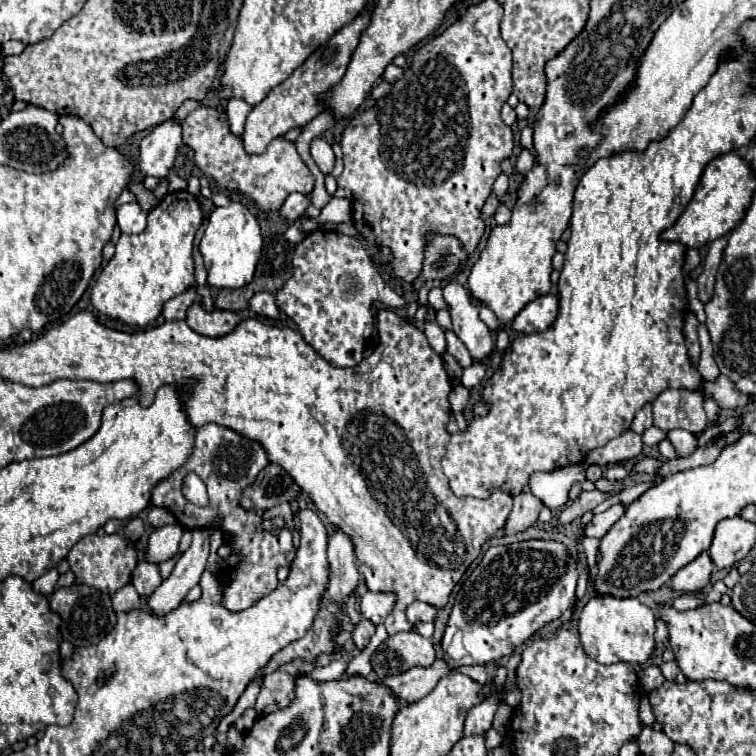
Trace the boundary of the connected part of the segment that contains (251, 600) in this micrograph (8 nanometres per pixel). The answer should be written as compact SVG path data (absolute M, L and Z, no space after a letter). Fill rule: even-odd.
M205 424L197 428L195 432L195 444L189 460L177 468L173 474L169 474L165 480L157 482L151 492L151 506L167 508L183 526L185 530L195 528L219 528L233 550L233 554L243 556L243 560L235 566L235 570L229 574L227 584L223 584L221 604L229 612L243 612L255 604L255 600L261 600L263 596L269 596L279 580L277 580L277 568L279 566L291 566L295 558L295 544L293 534L287 526L283 526L277 534L271 530L263 530L263 512L257 510L245 510L241 506L241 498L247 486L255 482L255 472L263 470L269 464L265 450L261 444L233 432L231 428L219 426L219 424ZM187 472L199 474L199 478L207 484L209 492L209 504L207 506L193 506L185 500L181 494L181 484Z

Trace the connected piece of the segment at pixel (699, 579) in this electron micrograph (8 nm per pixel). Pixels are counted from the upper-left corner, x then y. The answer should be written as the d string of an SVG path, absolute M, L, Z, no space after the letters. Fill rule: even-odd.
M707 552L699 554L693 562L683 566L671 580L669 588L679 594L697 594L709 584L709 576L713 572L713 562Z

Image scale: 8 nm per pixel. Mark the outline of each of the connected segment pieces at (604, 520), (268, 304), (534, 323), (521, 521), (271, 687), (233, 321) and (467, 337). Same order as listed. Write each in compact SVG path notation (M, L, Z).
M621 504L611 506L609 510L605 510L605 512L601 512L601 514L595 514L593 520L581 528L581 532L583 532L585 536L601 538L601 536L605 536L607 530L623 516L623 512L625 512L625 506L621 506Z
M259 292L251 298L251 310L257 316L263 316L267 320L277 320L279 318L279 310L275 306L275 296L269 292Z
M547 294L539 296L537 300L529 302L513 320L513 330L521 334L531 334L531 332L543 332L547 330L555 316L557 316L557 296Z
M523 492L519 496L513 496L513 510L503 526L507 536L513 536L517 532L525 532L537 522L537 516L543 508L543 502L535 498L531 492Z
M277 670L263 678L255 710L259 716L267 716L275 710L287 708L293 700L295 700L295 676Z
M191 306L187 312L187 320L185 320L197 334L203 336L211 336L211 338L219 338L225 334L231 334L239 324L241 324L241 316L235 312L227 312L227 310L213 310L213 312L205 312L201 306Z
M449 280L443 286L443 298L449 304L449 314L453 320L453 332L467 346L473 360L481 362L491 356L493 338L485 322L479 318L479 308L471 304L467 290L457 282Z

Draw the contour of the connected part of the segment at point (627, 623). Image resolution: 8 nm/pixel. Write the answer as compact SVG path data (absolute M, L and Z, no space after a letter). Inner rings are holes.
M595 596L587 602L579 618L579 636L585 652L599 664L629 662L643 664L655 650L655 614L637 598Z

